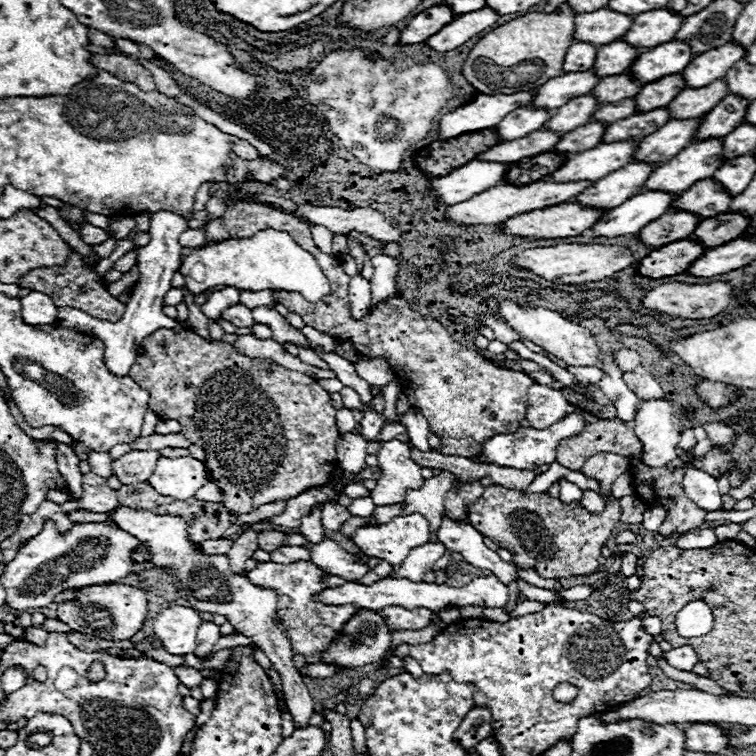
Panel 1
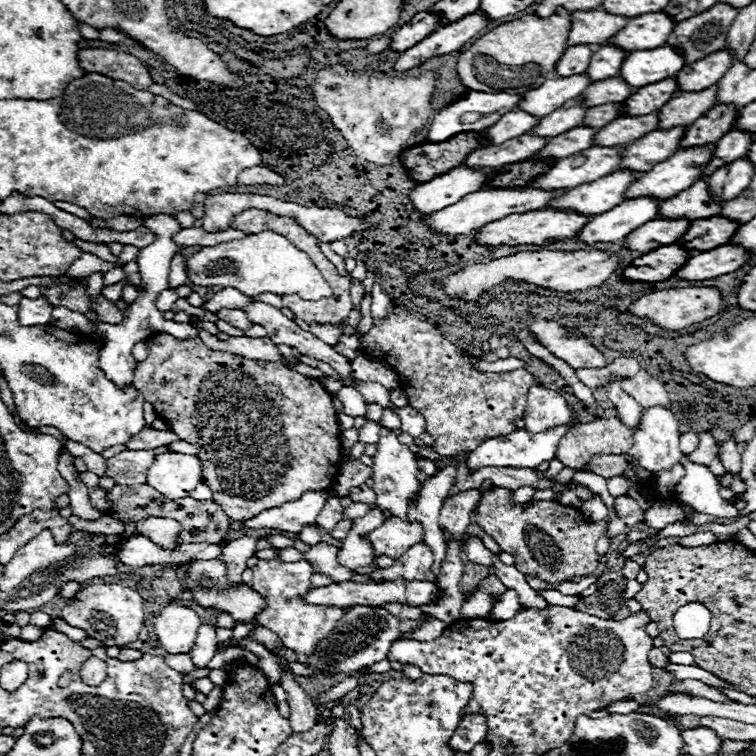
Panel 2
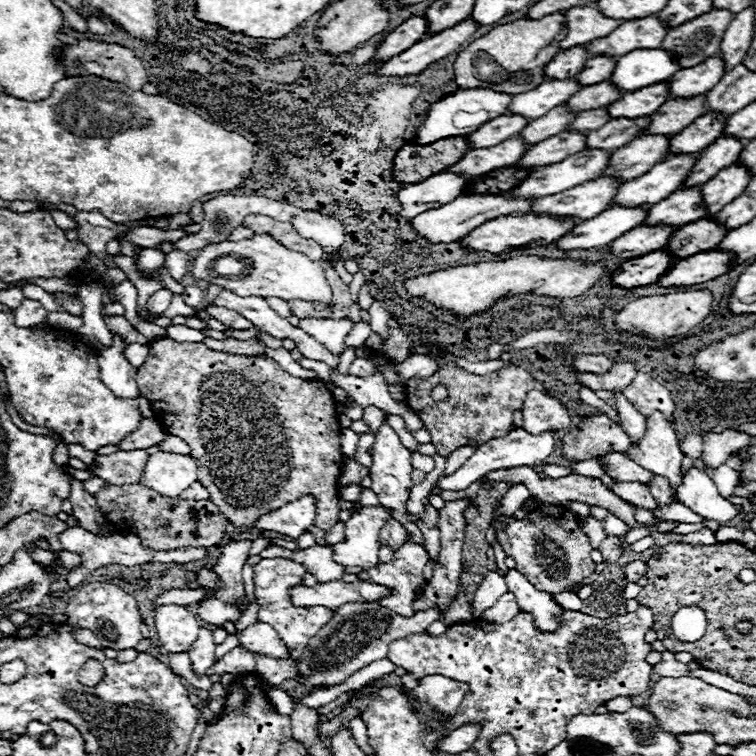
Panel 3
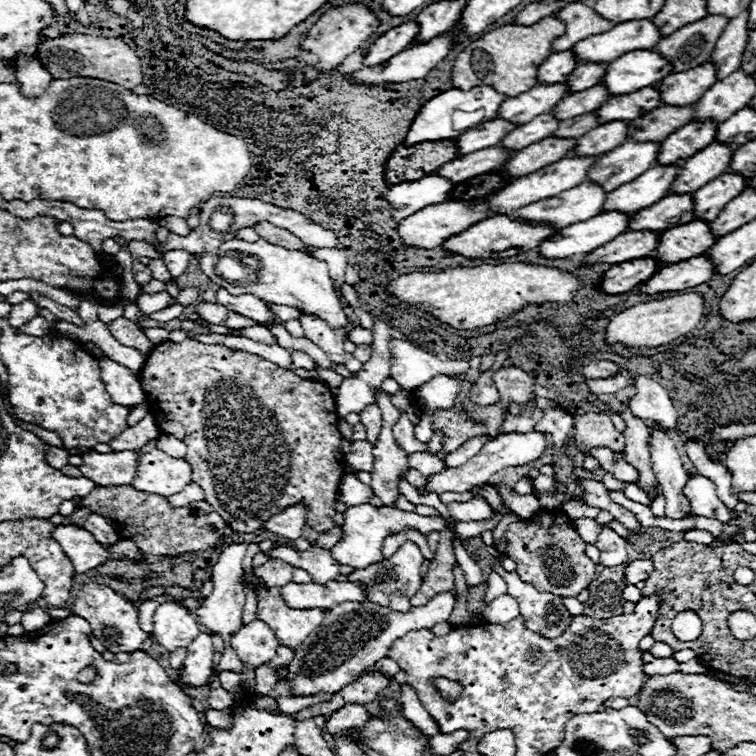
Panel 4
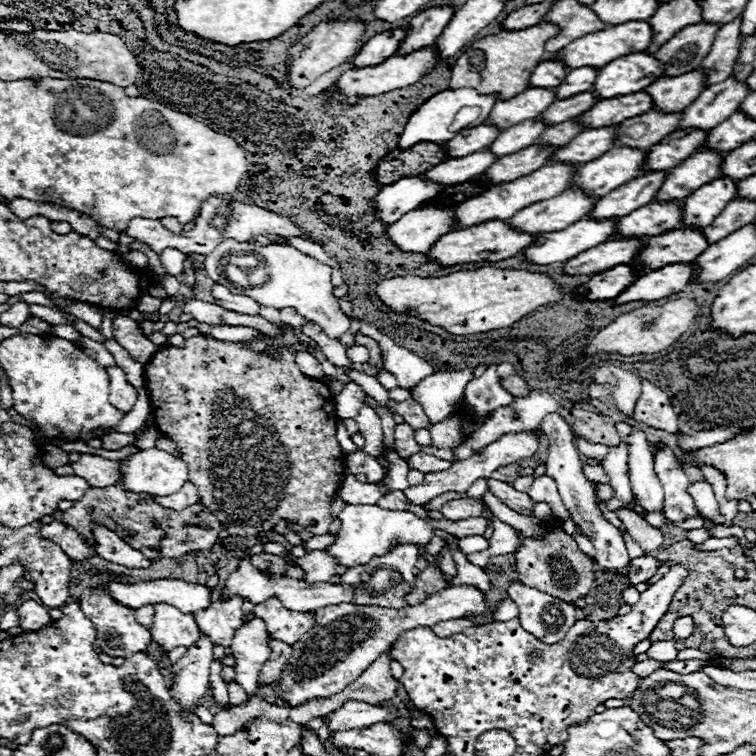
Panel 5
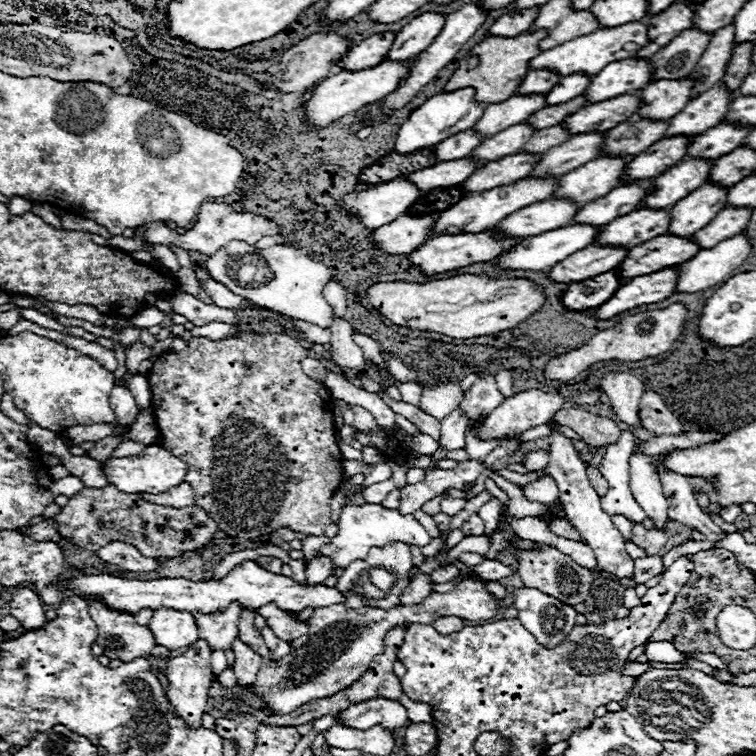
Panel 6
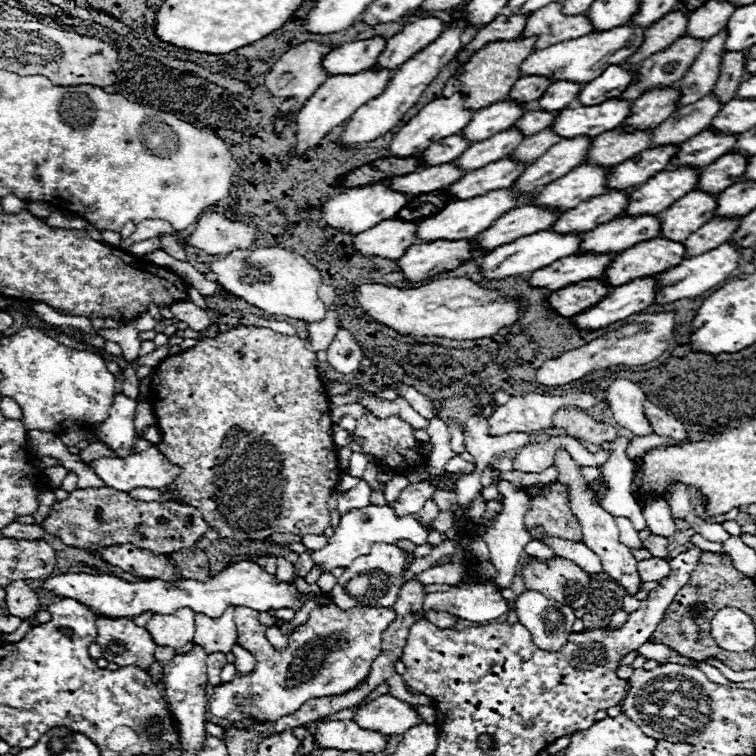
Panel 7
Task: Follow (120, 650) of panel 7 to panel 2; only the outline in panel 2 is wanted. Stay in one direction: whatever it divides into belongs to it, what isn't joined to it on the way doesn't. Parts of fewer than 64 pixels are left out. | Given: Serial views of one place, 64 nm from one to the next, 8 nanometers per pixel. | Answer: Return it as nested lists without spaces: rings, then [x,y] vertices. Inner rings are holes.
[[[92,582],[84,586],[64,608],[62,616],[74,628],[86,630],[92,638],[100,640],[106,646],[124,646],[128,642],[136,642],[140,628],[144,626],[144,604],[142,596],[130,588],[120,584],[100,584]]]

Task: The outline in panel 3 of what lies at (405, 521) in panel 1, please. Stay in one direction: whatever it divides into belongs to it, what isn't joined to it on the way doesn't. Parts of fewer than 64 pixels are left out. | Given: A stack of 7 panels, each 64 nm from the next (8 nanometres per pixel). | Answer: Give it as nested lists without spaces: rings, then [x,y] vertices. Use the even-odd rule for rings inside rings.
[[[388,522],[382,528],[380,534],[380,544],[390,544],[394,550],[398,550],[406,542],[406,530],[400,522]]]

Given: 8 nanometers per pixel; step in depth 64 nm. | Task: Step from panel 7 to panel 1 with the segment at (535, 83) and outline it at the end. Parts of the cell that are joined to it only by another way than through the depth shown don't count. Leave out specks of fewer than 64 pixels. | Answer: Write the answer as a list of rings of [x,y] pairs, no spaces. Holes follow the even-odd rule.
[[[574,42],[574,46],[570,46],[570,50],[566,52],[566,58],[562,62],[564,74],[590,70],[594,66],[594,56],[596,56],[594,46],[586,44],[586,42]]]

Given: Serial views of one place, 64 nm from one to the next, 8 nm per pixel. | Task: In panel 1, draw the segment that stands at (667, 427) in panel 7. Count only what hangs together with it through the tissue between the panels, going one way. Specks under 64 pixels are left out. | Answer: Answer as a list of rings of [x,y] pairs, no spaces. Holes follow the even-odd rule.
[[[638,366],[638,370],[634,370],[630,374],[624,374],[624,382],[638,396],[638,400],[660,400],[660,398],[666,398],[666,394],[660,388],[660,384],[642,366]]]

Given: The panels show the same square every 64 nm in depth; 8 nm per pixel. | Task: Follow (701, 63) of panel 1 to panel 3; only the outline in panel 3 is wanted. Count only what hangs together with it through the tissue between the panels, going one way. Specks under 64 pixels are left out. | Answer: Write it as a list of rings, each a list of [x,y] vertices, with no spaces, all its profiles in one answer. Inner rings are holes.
[[[708,58],[706,62],[692,66],[690,70],[678,70],[674,78],[668,78],[670,98],[694,98],[708,92],[724,74],[724,62],[720,58]]]

